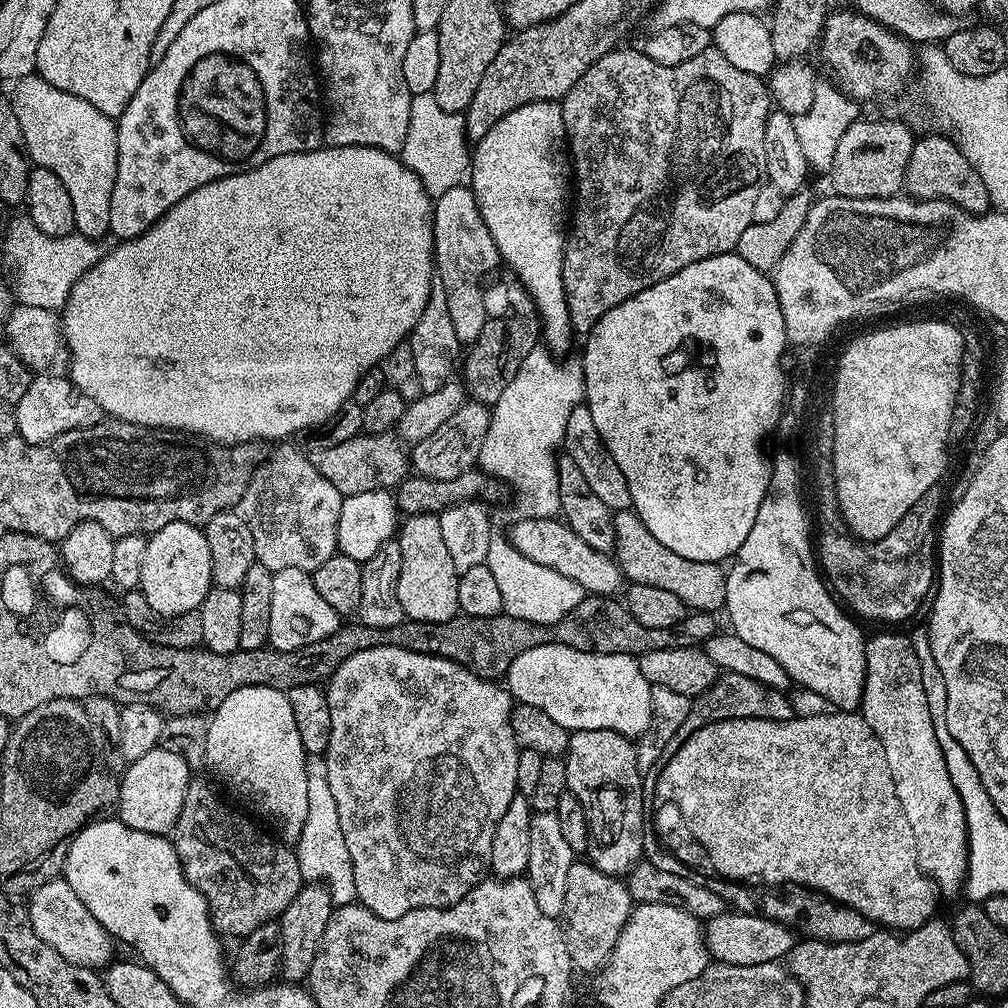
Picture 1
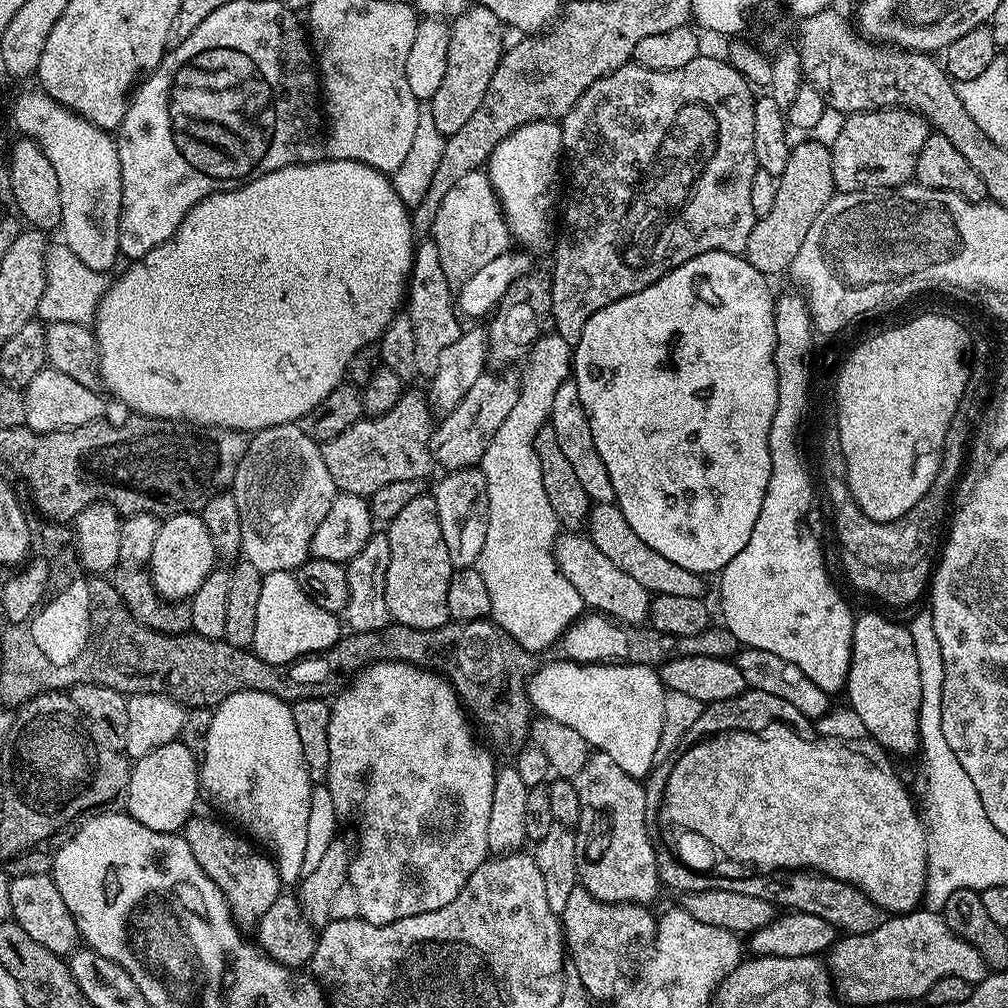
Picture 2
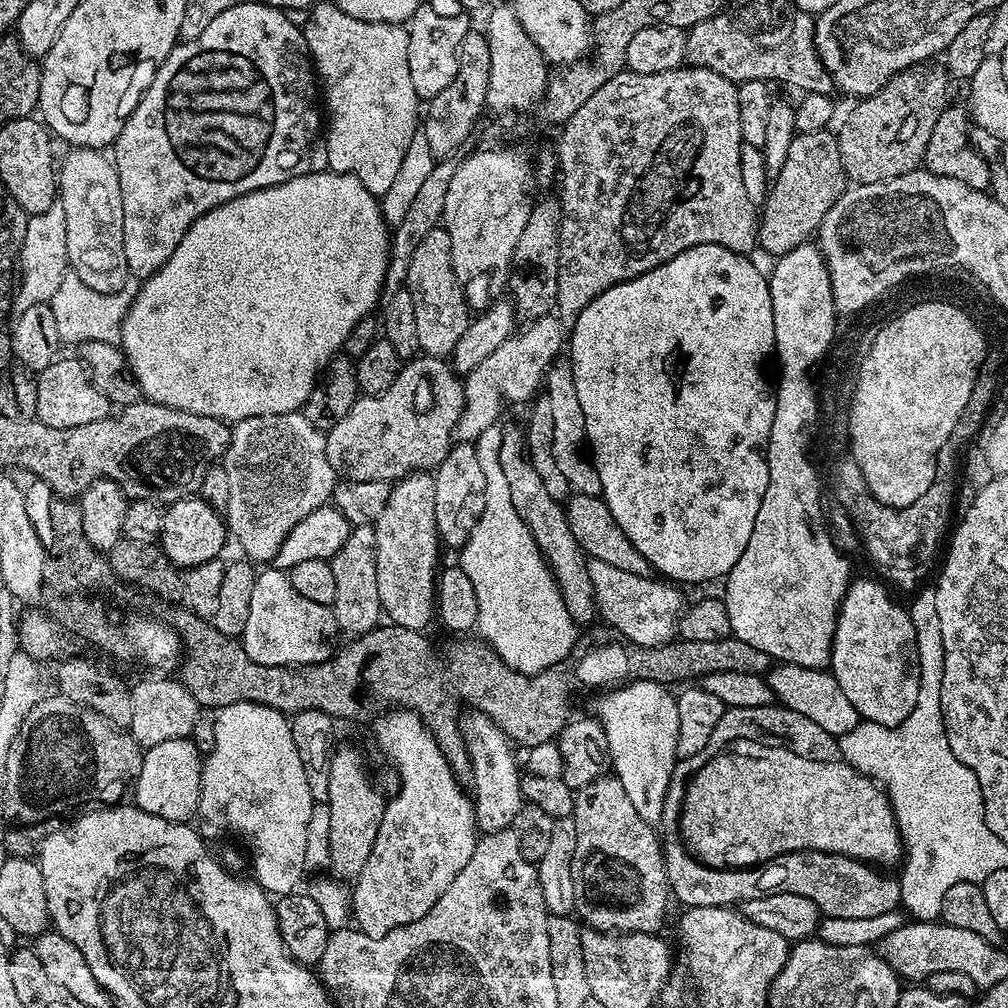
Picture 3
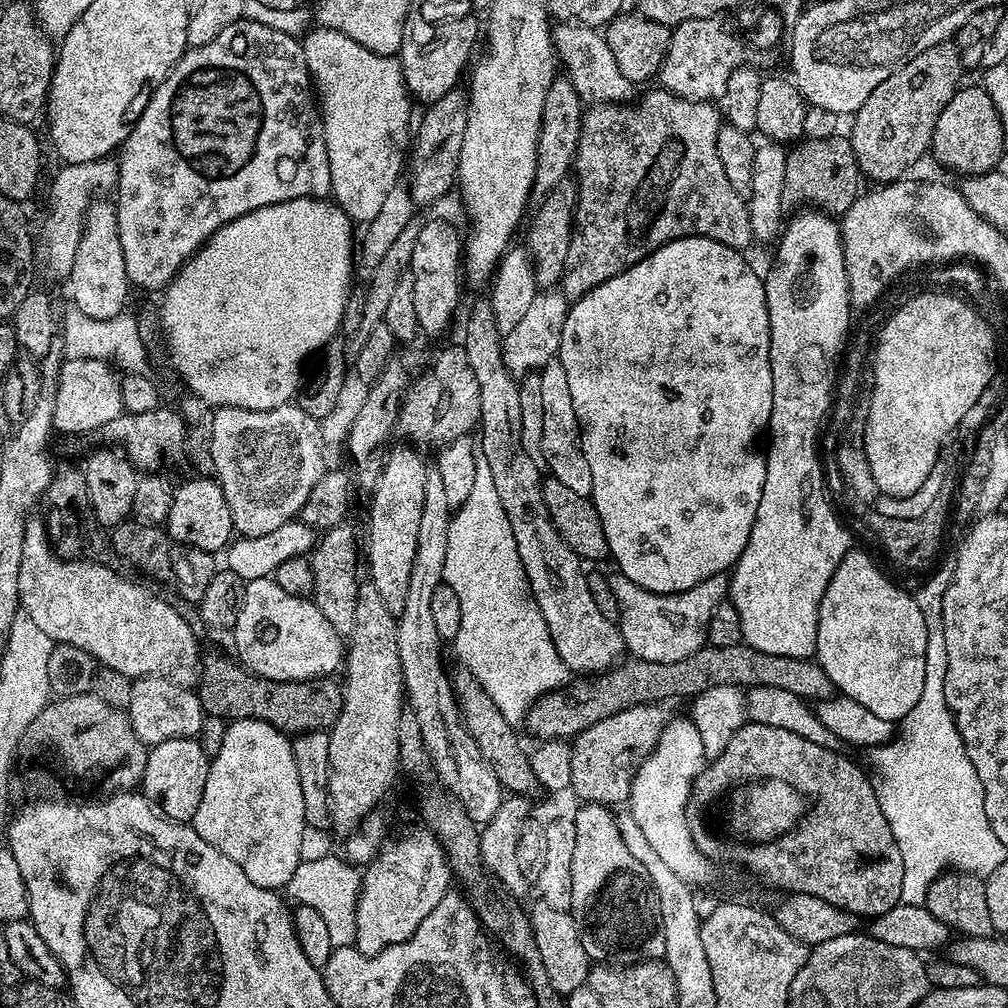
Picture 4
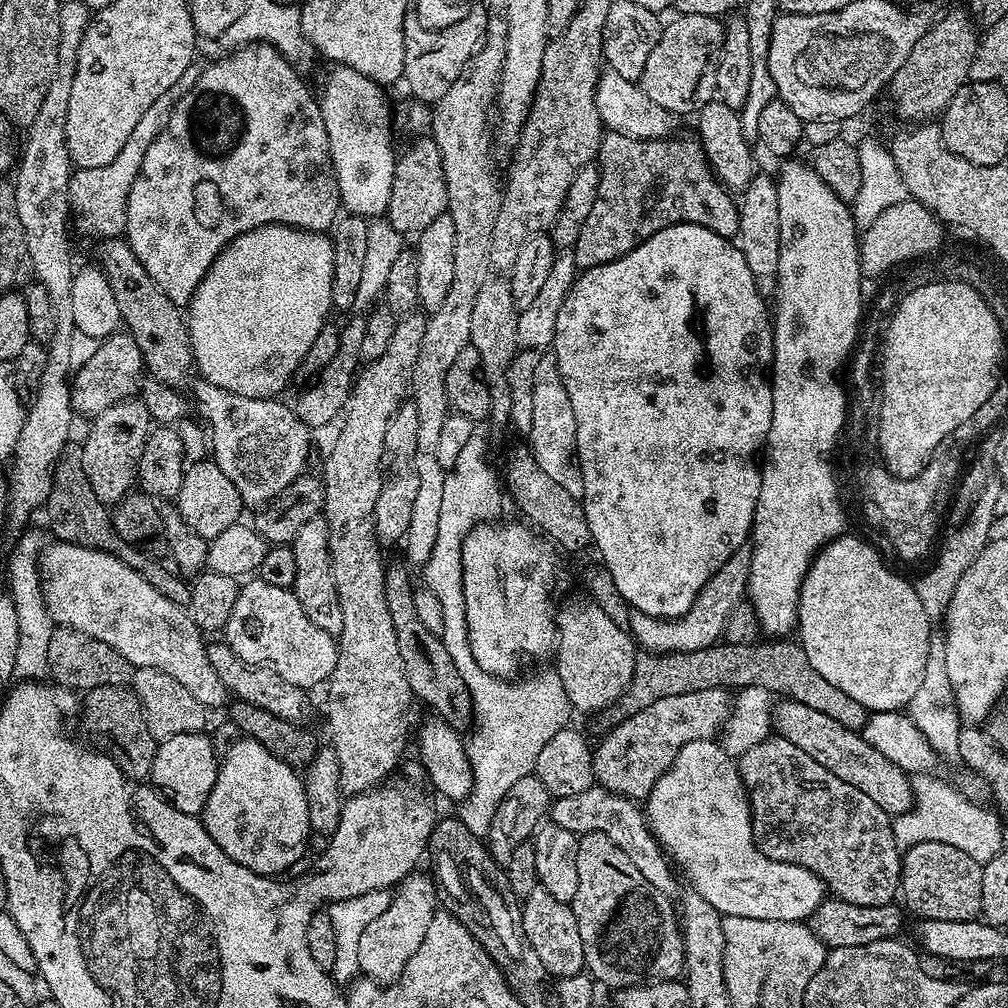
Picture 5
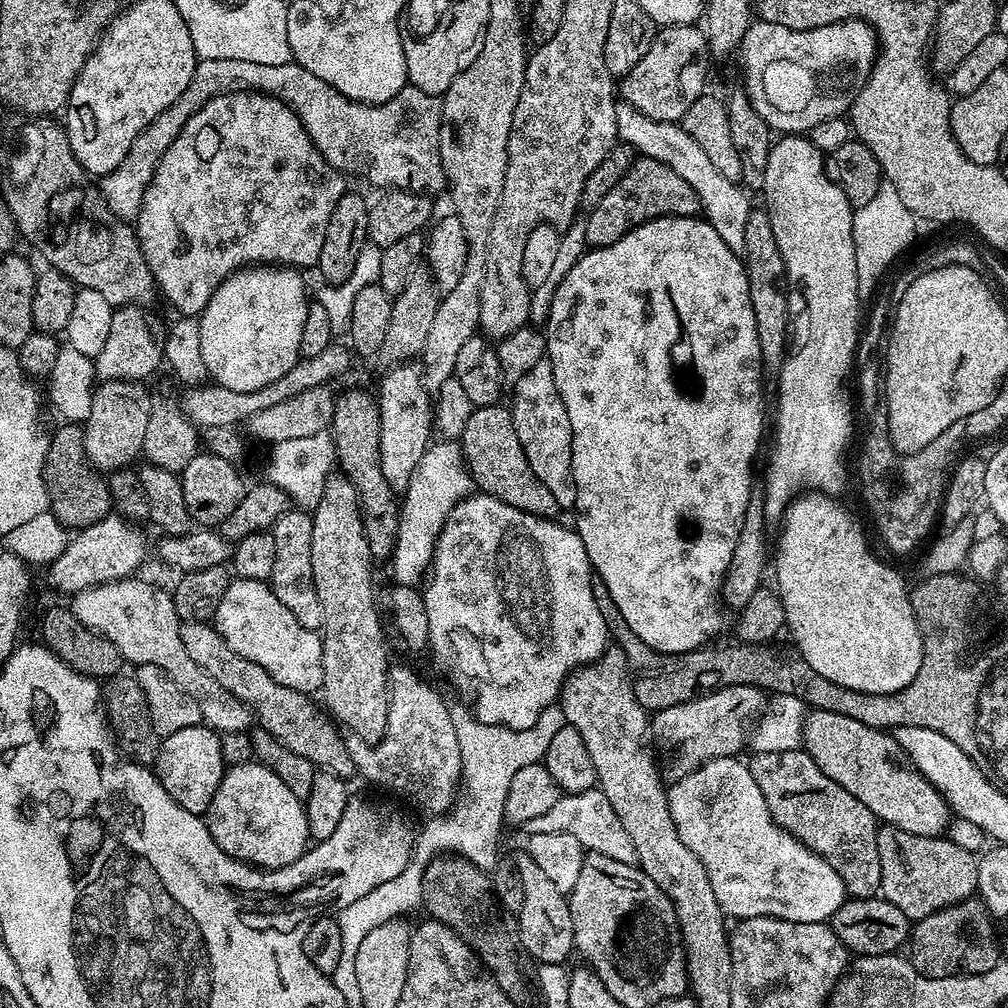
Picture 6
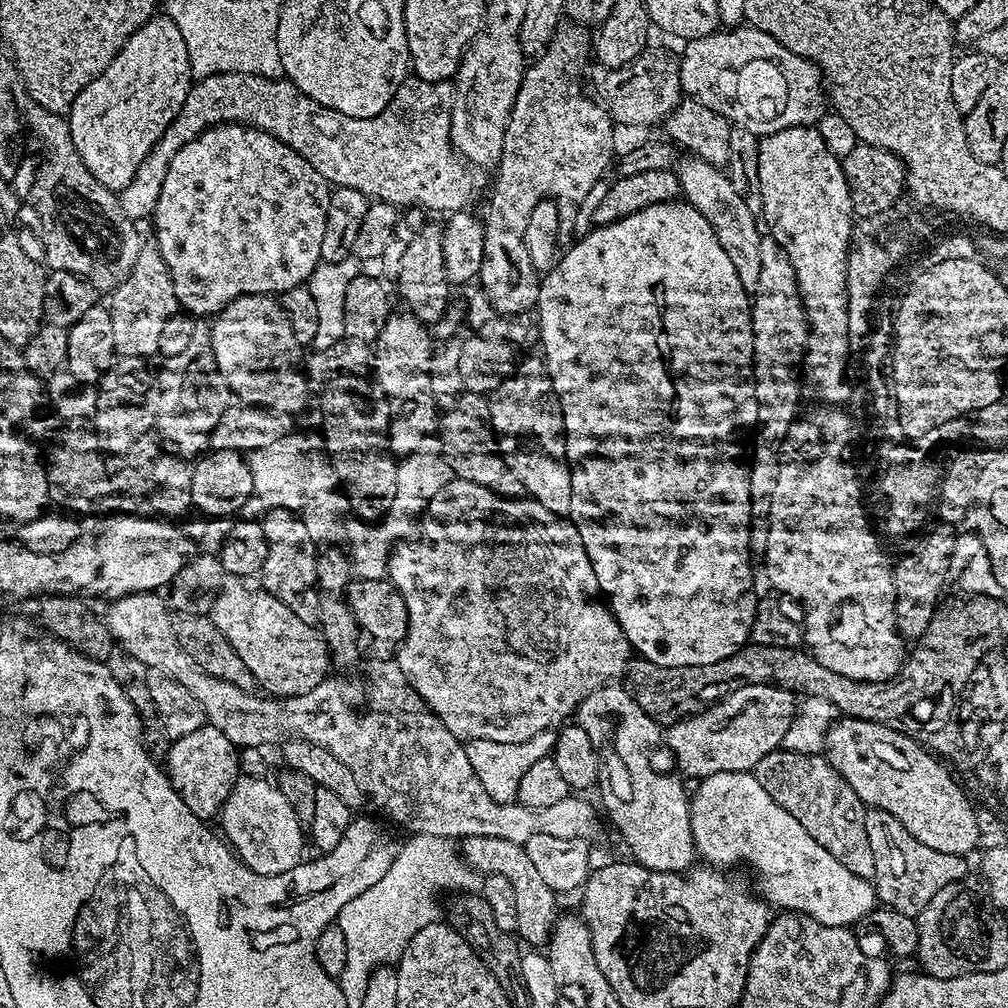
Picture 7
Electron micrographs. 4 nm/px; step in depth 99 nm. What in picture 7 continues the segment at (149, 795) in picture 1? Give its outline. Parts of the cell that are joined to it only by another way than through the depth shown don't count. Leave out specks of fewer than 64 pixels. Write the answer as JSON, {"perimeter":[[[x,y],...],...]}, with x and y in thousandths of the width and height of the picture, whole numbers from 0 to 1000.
{"perimeter":[[[204,716],[196,724],[181,728],[181,732],[170,735],[166,740],[165,765],[177,792],[181,792],[181,796],[185,796],[185,800],[188,800],[188,804],[198,813],[206,815],[209,810],[210,813],[217,811],[228,784],[240,769],[238,747],[234,739],[224,732],[224,728],[220,728],[220,724]]]}

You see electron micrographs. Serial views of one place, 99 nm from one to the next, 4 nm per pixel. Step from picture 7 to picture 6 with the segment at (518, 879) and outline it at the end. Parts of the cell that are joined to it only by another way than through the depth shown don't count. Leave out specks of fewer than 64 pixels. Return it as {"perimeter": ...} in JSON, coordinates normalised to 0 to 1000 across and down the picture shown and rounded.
{"perimeter":[[[522,845],[511,850],[510,856],[515,863],[515,870],[519,875],[520,895],[518,903],[512,907],[515,915],[515,930],[518,931],[519,940],[522,945],[536,956],[560,956],[563,949],[568,947],[570,937],[568,935],[568,911],[565,910],[563,888],[550,877],[543,866],[535,861],[534,855],[530,855]]]}

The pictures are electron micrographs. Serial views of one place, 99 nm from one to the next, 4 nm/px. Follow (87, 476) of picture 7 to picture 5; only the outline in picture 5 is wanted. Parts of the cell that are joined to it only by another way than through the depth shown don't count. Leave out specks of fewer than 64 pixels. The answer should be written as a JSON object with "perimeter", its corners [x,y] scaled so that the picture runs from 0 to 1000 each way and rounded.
{"perimeter":[[[68,438],[60,448],[56,456],[56,464],[52,467],[52,485],[48,491],[46,507],[48,507],[48,520],[56,531],[53,533],[60,538],[69,534],[69,540],[77,536],[77,542],[107,548],[113,554],[125,558],[129,565],[141,569],[141,573],[145,573],[145,577],[149,577],[149,581],[153,581],[153,585],[157,585],[161,593],[169,593],[174,599],[186,601],[190,585],[189,582],[185,581],[184,572],[176,569],[170,563],[162,563],[157,557],[150,556],[143,549],[146,547],[142,543],[124,540],[120,532],[115,529],[111,521],[108,501],[102,500],[97,490],[93,490],[93,482],[89,482],[89,474],[85,474],[85,466],[81,466],[79,446],[78,439]]]}

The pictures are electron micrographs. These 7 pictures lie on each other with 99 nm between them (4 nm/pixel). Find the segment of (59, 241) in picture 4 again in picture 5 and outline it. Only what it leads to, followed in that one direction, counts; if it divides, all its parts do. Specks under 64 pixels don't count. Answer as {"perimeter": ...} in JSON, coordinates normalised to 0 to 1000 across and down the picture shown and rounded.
{"perimeter":[[[171,91],[161,93],[145,113],[141,113],[141,121],[133,125],[129,137],[125,137],[125,145],[105,165],[92,167],[75,167],[69,177],[67,186],[67,201],[73,215],[73,226],[84,230],[87,234],[98,236],[115,236],[122,231],[125,224],[125,200],[129,196],[129,185],[133,185],[133,177],[137,177],[137,169],[141,169],[141,157],[145,157],[145,149],[149,149],[149,141],[157,137],[157,133],[165,125],[171,112],[173,95]]]}

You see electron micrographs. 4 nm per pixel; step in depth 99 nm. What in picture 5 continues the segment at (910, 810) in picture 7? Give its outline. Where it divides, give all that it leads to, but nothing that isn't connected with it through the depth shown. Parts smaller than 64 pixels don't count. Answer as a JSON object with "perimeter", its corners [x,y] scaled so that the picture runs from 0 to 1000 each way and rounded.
{"perimeter":[[[775,693],[766,703],[766,720],[769,729],[788,736],[788,740],[804,748],[812,760],[819,760],[823,768],[835,772],[835,776],[843,776],[843,780],[855,784],[855,788],[863,788],[863,793],[871,796],[871,800],[875,800],[882,810],[894,810],[905,802],[907,791],[902,767],[887,760],[883,752],[871,748],[871,744],[867,744],[867,740],[863,740],[863,736],[859,736],[853,726],[839,724],[835,716],[827,716],[827,712],[815,708],[815,704],[779,693]]]}

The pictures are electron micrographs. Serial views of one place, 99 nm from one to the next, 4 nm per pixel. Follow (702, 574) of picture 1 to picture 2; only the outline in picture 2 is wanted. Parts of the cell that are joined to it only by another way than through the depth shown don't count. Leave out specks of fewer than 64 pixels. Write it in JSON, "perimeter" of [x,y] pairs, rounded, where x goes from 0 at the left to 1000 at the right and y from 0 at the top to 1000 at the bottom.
{"perimeter":[[[611,499],[588,500],[583,508],[583,518],[581,521],[581,531],[584,536],[613,562],[613,565],[625,569],[639,582],[645,589],[669,589],[673,593],[695,593],[698,588],[699,572],[692,567],[686,567],[677,562],[672,562],[670,558],[665,558],[665,554],[657,554],[653,546],[645,546],[629,526],[625,526],[625,518],[617,510],[617,506]]]}

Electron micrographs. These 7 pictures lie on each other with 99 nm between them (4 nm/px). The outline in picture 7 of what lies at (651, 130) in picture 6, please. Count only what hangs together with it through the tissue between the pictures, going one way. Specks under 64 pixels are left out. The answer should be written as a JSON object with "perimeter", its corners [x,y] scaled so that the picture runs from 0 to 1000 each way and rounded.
{"perimeter":[[[683,153],[678,156],[680,159],[676,161],[675,167],[673,163],[673,174],[675,176],[675,188],[678,197],[688,204],[688,208],[692,208],[692,212],[696,212],[696,216],[700,216],[700,220],[704,222],[712,240],[716,242],[716,248],[720,250],[724,260],[727,261],[728,268],[738,284],[748,284],[752,278],[752,248],[748,238],[738,231],[738,222],[734,219],[734,206],[730,203],[732,198],[732,188],[725,183],[719,172],[713,167],[709,167],[706,163],[700,162],[696,157]]]}

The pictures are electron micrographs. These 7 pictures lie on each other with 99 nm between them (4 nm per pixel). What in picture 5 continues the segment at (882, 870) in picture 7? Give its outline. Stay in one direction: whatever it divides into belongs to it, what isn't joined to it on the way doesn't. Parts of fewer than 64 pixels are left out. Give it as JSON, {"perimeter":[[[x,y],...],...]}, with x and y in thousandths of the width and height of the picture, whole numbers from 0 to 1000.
{"perimeter":[[[938,835],[902,837],[893,854],[892,892],[896,900],[913,913],[950,915],[969,912],[973,908],[975,862],[973,854],[962,851],[962,847],[950,843],[950,839]]]}

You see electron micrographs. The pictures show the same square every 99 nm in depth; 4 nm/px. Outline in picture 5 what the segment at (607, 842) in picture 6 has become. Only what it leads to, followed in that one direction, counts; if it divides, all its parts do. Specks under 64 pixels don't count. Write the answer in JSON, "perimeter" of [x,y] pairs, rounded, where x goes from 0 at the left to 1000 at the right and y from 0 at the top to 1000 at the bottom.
{"perimeter":[[[588,780],[577,784],[577,788],[565,788],[565,792],[553,793],[547,799],[546,813],[547,816],[558,819],[558,823],[572,827],[592,825],[605,831],[605,835],[609,835],[609,839],[613,839],[613,843],[617,843],[617,847],[621,847],[621,851],[625,851],[625,855],[629,855],[629,859],[637,863],[637,871],[641,871],[647,881],[667,887],[671,881],[671,873],[663,859],[664,852],[643,820],[640,807],[631,802],[634,801],[628,795],[614,790],[612,786],[603,786],[599,782]]]}

